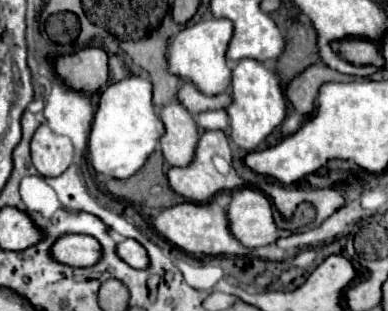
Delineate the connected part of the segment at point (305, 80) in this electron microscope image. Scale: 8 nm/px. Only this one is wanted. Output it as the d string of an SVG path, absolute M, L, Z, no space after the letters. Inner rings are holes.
M315 63L289 83L287 97L301 115L309 115L315 109L315 99L317 99L319 87L329 81L345 81L347 77L351 77L351 75L341 75L339 71L327 67L325 63Z

